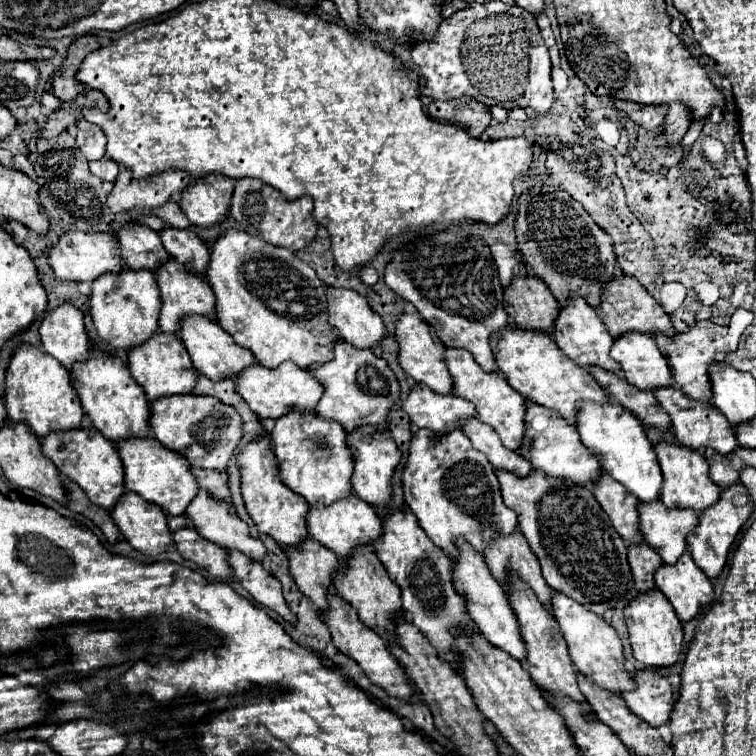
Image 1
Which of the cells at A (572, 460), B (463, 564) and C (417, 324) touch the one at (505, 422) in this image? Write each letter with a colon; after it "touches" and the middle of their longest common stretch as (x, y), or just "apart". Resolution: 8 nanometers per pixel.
A: touches (525, 425)
B: apart
C: touches (448, 370)

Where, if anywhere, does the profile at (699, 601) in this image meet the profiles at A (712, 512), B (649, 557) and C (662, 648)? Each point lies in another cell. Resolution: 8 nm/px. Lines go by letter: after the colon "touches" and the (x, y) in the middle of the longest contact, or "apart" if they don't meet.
A: touches (699, 566)
B: touches (654, 575)
C: touches (670, 604)

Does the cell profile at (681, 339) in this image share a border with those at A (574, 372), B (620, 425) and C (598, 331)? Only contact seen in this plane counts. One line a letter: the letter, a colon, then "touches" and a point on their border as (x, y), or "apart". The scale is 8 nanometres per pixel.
A: apart
B: apart
C: apart

